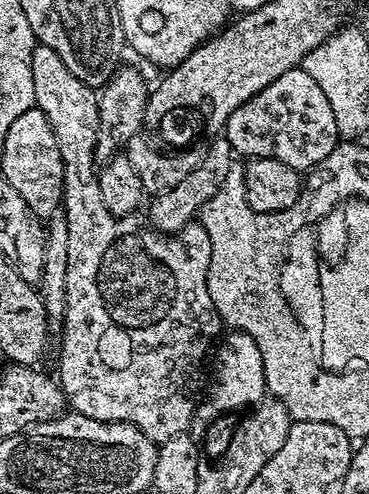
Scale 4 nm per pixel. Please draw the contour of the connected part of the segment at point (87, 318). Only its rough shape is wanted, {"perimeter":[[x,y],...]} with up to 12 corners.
{"perimeter":[[37,44],[66,216],[58,381],[154,443],[193,425],[222,323],[210,236],[120,242],[95,89]]}

